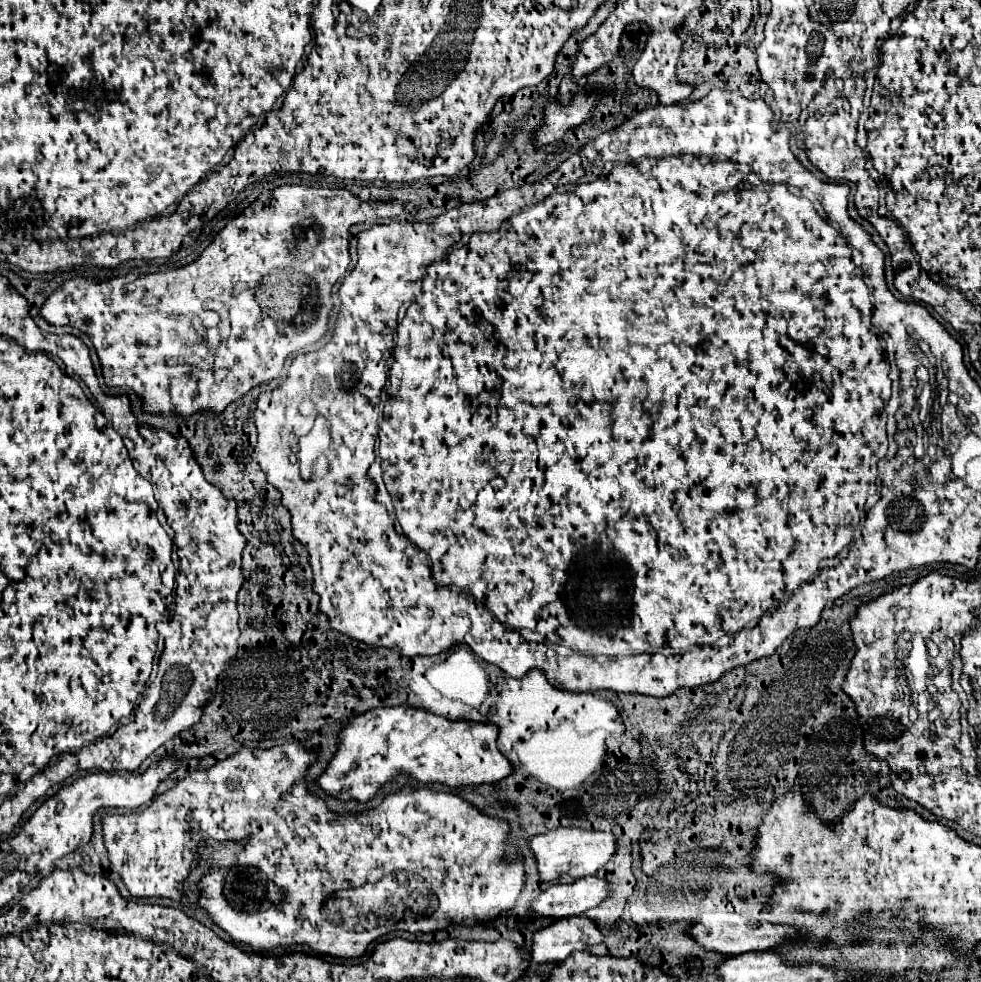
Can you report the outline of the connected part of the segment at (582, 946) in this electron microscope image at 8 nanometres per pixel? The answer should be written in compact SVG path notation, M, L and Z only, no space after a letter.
M582 918L552 922L540 928L532 936L530 958L532 962L562 962L574 950L586 950L592 944L600 944L604 938L596 924Z

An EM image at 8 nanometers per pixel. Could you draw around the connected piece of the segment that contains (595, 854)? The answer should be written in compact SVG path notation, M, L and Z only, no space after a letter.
M556 828L532 838L530 848L534 852L538 876L542 882L556 882L562 876L582 878L600 870L616 852L616 836L612 832L590 832L582 828Z

